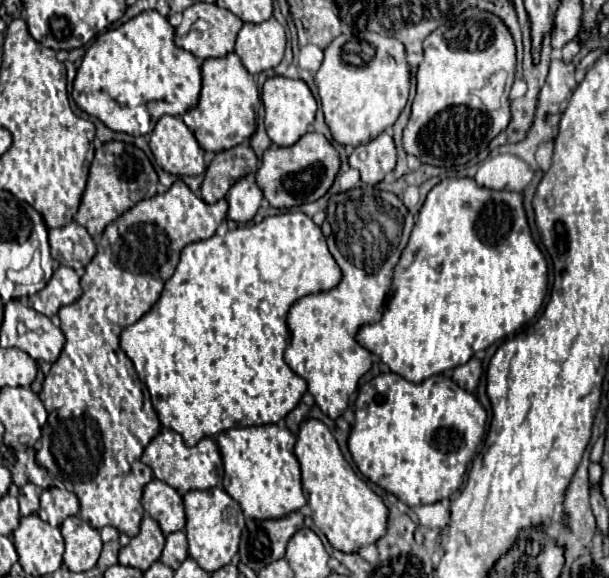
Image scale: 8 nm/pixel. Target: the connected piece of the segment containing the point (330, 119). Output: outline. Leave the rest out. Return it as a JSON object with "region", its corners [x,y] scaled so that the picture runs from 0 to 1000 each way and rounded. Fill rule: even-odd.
{"region":[[[611,54],[558,61],[532,85],[519,151],[548,244],[578,254],[604,247],[624,227],[644,220],[670,178],[673,112],[667,106],[667,85],[654,67]]]}

